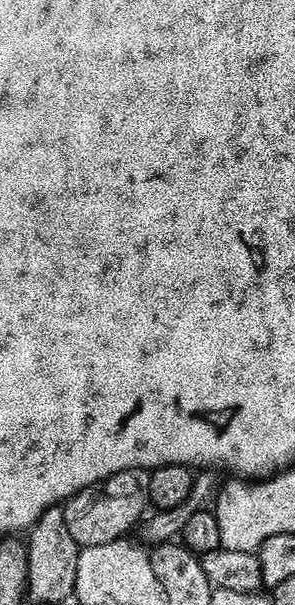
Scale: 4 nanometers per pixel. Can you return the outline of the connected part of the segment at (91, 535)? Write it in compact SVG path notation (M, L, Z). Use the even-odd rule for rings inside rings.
M120 472L104 484L84 488L82 492L65 501L63 507L67 518L67 531L82 549L124 541L127 537L125 535L137 523L140 525L146 519L147 488L141 478L136 472Z

